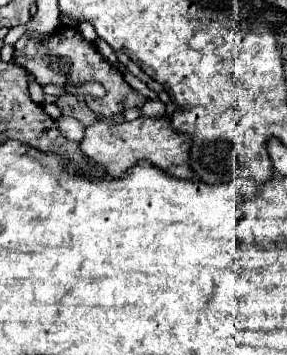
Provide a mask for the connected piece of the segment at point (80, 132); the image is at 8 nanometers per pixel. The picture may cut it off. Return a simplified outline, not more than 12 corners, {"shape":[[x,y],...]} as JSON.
{"shape":[[62,115],[56,119],[58,131],[70,139],[84,137],[84,125]]}

